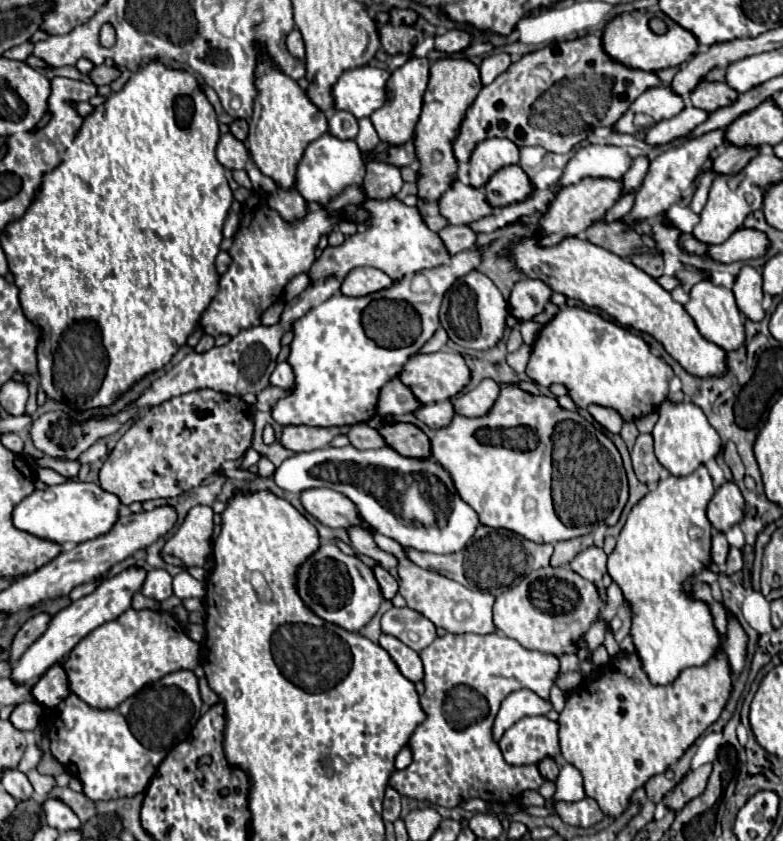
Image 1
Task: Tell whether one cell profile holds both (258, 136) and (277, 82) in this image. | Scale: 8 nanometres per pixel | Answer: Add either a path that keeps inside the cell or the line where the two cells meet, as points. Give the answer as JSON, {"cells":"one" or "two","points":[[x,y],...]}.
{"cells":"one","points":[[268,131]]}

